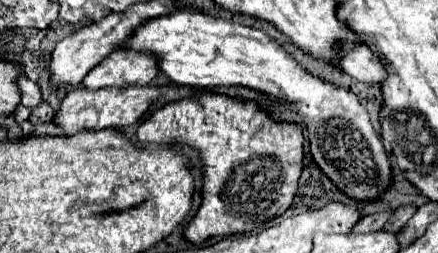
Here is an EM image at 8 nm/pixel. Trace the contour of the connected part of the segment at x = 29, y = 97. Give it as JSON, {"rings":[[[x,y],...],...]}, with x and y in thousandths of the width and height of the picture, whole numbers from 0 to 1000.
{"rings":[[[59,296],[41,312],[41,344],[46,344],[46,368],[50,368],[50,415],[59,431],[73,439],[78,423],[87,423],[96,407],[96,368],[91,368],[87,336],[73,328]]]}

